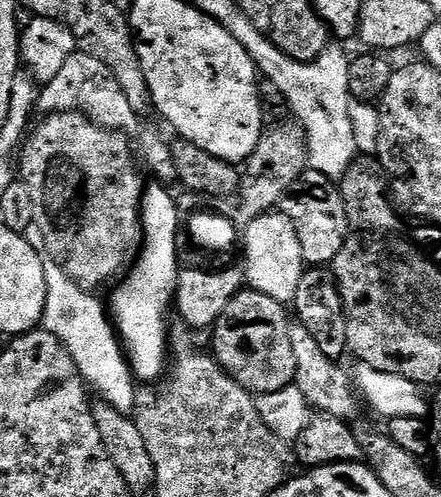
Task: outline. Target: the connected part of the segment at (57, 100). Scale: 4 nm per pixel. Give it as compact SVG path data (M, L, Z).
M80 52L72 54L59 74L40 87L36 109L42 115L74 110L77 114L86 114L95 125L126 136L132 135L133 129L138 129L139 115L135 108L131 108L127 96L123 96L123 88L119 88L119 80L115 80L111 68L107 68L103 60L95 60L95 56Z

